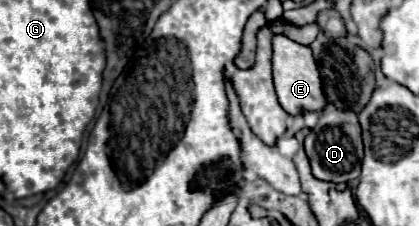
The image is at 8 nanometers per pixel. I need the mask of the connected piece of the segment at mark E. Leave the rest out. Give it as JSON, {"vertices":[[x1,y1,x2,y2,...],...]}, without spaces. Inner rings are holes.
{"vertices":[[276,35,272,39,272,47,274,47,274,55,272,55,274,85,276,85,278,101,284,107,284,111,290,115,298,115,304,111,324,109,328,105,326,93,322,89,322,79,320,79,320,73,318,73,318,67,316,67,316,61,312,57,310,47,294,43,284,35]]}

